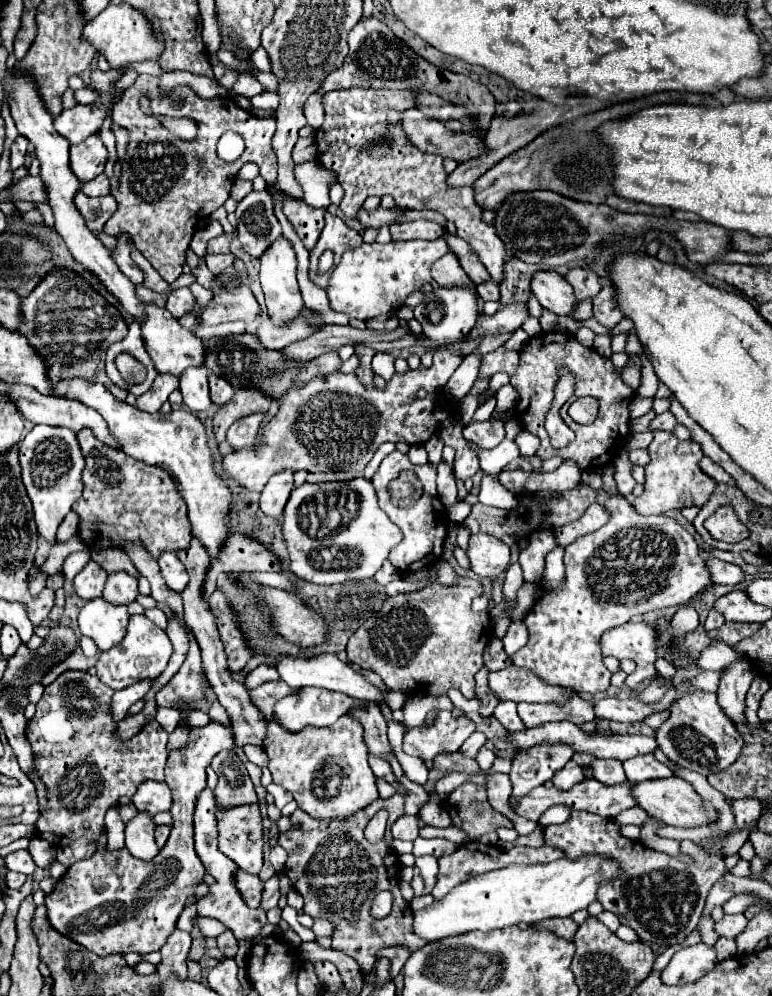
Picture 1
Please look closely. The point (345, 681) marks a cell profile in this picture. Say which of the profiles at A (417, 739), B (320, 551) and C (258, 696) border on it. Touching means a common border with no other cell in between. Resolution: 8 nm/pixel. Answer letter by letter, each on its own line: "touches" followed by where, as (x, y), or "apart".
A: apart
B: apart
C: touches (287, 684)

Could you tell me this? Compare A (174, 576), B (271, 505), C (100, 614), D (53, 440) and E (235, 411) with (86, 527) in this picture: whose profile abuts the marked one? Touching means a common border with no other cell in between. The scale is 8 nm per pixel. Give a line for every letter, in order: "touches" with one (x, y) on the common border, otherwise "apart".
A: touches (166, 551)
B: apart
C: apart
D: touches (82, 470)
E: apart

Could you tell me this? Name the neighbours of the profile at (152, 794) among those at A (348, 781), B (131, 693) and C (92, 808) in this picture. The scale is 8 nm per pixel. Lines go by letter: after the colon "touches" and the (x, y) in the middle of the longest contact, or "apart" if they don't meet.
A: apart
B: apart
C: touches (143, 781)

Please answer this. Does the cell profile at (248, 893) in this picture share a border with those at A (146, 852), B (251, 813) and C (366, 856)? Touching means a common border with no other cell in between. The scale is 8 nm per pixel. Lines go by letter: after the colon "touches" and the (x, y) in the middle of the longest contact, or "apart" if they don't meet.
A: apart
B: touches (247, 872)
C: apart

